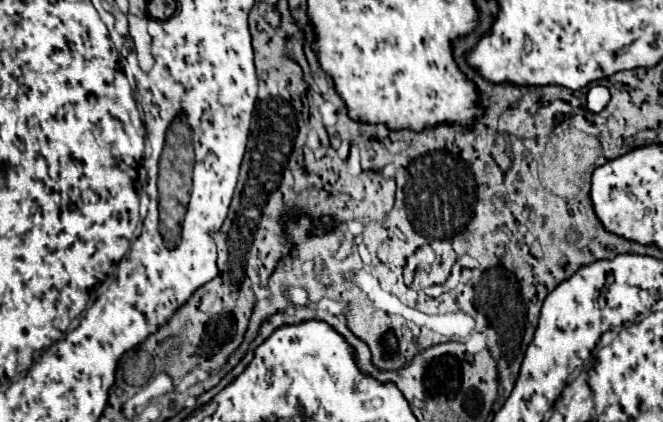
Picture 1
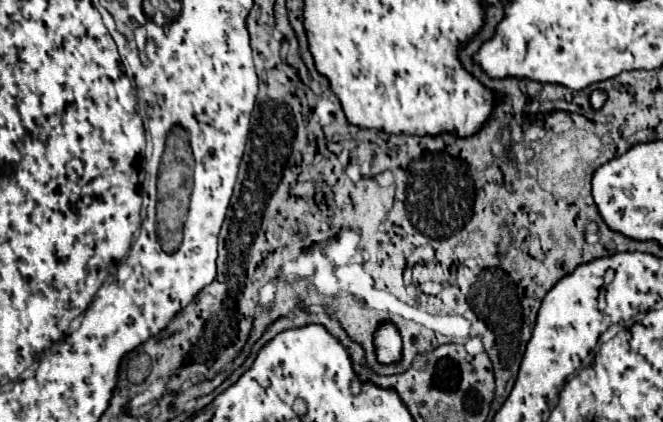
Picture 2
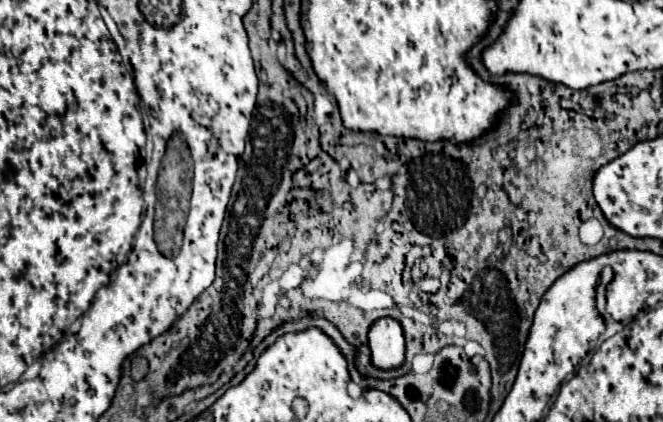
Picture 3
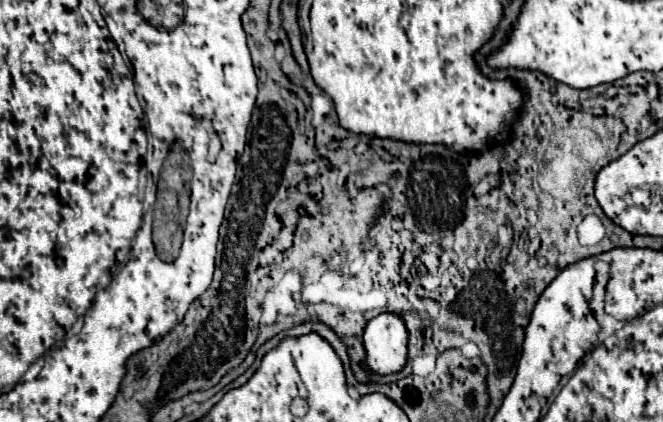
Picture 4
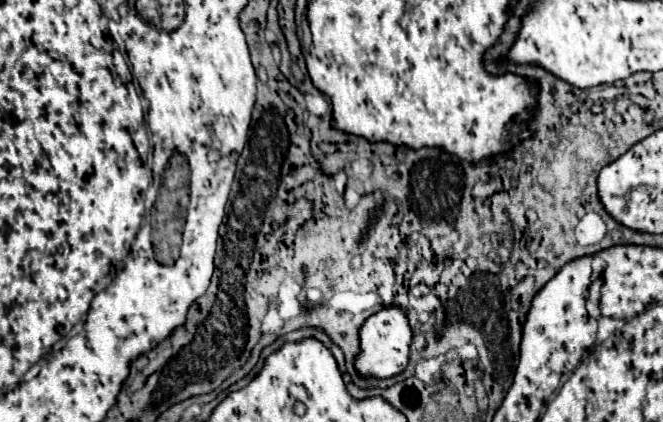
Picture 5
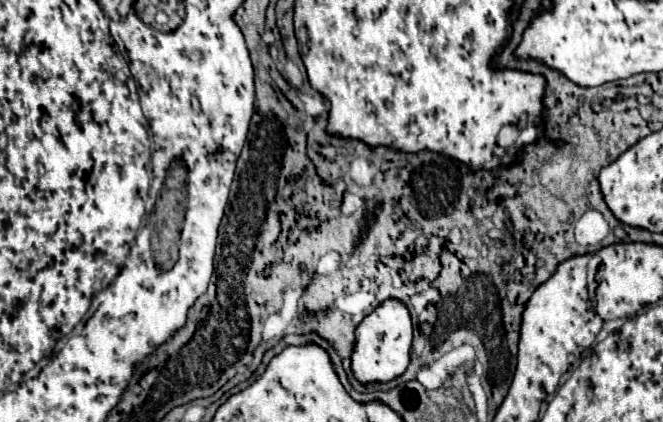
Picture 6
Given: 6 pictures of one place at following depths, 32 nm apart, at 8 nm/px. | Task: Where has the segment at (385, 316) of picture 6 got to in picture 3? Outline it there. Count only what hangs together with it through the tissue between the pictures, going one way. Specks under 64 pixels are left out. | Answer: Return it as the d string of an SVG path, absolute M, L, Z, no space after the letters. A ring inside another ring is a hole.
M380 318L370 328L372 362L378 368L398 368L404 362L404 334L396 320Z

